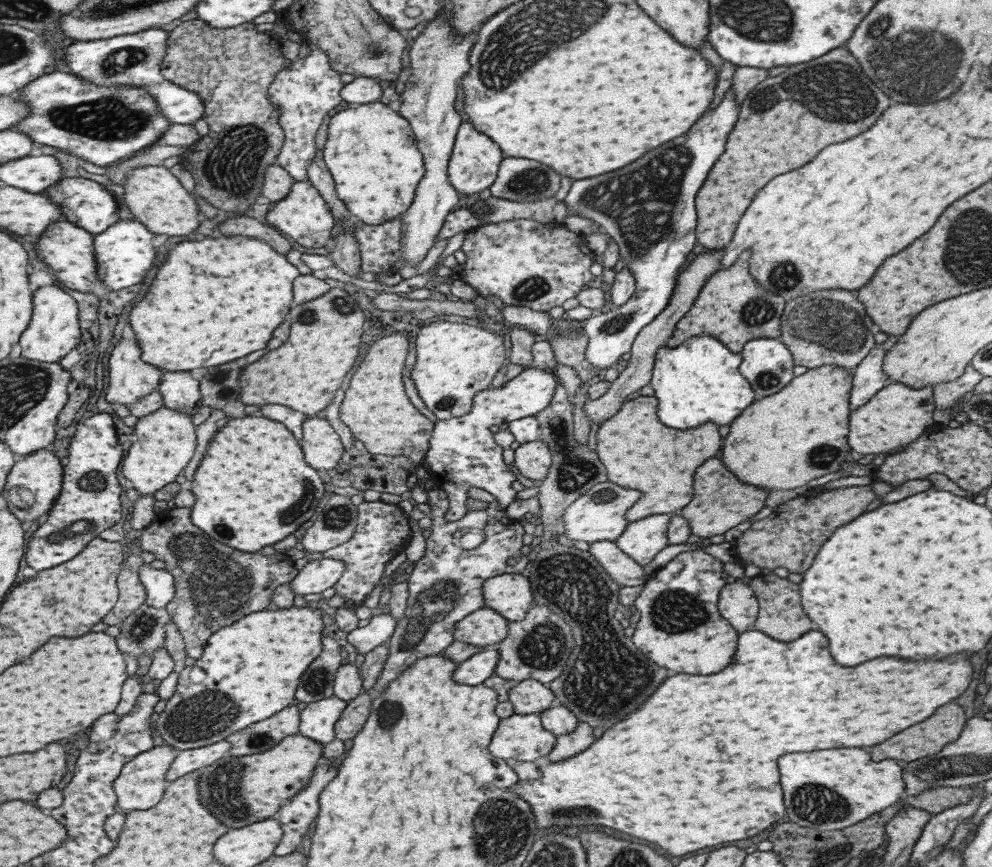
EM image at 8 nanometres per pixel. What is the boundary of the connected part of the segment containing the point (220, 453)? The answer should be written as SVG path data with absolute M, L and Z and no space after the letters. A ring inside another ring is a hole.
M255 416L235 418L217 432L209 454L203 458L191 481L196 497L192 507L192 521L223 544L240 551L258 553L293 534L301 524L305 524L317 513L317 506L324 502L326 492L325 484L317 471L305 460L299 439L291 434L291 430L287 430L285 424ZM273 504L287 506L283 510L277 510Z

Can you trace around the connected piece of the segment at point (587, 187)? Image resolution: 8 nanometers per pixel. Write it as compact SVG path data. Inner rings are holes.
M729 89L713 110L705 112L689 128L687 138L679 136L675 140L669 140L661 144L659 148L641 156L637 162L631 162L615 172L593 176L591 180L587 178L575 180L571 184L571 190L568 190L564 197L564 203L570 210L570 215L587 218L597 224L617 244L623 267L628 268L636 280L634 293L623 304L605 315L590 316L584 320L585 325L581 329L587 337L584 357L590 366L597 369L597 372L609 369L621 358L622 354L628 352L636 334L667 306L676 283L676 276L679 275L679 268L685 264L685 258L696 242L694 231L697 224L693 196L703 184L707 170L721 156L725 148L725 138L737 120L737 112L739 112L739 106L735 104L732 90ZM671 198L681 198L681 202L675 202L675 208L669 208Z

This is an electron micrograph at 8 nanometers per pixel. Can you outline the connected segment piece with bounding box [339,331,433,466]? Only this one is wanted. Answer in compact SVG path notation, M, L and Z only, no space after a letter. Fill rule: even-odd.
M400 331L375 340L349 380L345 398L339 406L339 418L350 430L352 438L357 439L370 453L406 456L416 466L427 452L433 423L413 408L405 396L401 370L406 354L407 339Z

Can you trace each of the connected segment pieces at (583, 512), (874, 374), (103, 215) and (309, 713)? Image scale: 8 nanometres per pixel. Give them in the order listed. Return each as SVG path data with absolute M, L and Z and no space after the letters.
M605 481L594 484L564 510L564 536L569 540L582 540L588 544L600 540L614 542L627 526L625 512L639 497L638 490L613 488L613 484L609 486Z
M875 344L860 360L856 368L850 372L852 385L849 391L848 405L851 410L867 402L870 396L873 396L889 382L888 377L881 372L885 353L886 350Z
M82 177L62 178L61 182L49 187L43 194L51 197L60 205L65 220L80 225L94 236L108 231L109 227L121 220L119 219L119 204L117 204L113 192L95 180Z
M335 695L328 696L319 702L309 703L301 711L300 733L313 740L317 739L324 746L329 744L334 739L334 724L339 719L341 712L345 709L346 703Z

